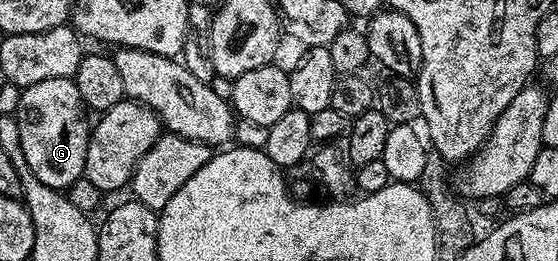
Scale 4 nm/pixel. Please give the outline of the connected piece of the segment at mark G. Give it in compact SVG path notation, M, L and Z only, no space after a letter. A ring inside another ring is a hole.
M73 77L48 78L23 88L16 116L20 127L20 147L24 147L24 159L28 159L28 167L32 175L36 175L36 179L40 179L40 183L48 187L59 191L69 190L70 185L76 183L76 179L80 179L85 174L86 152L91 131L88 121L86 125L88 110L82 104L80 91L76 91Z

